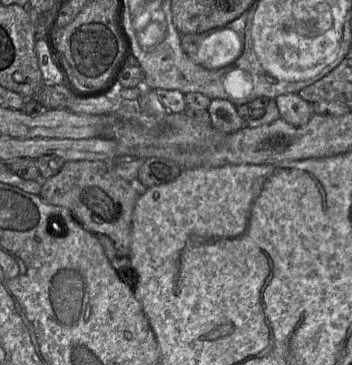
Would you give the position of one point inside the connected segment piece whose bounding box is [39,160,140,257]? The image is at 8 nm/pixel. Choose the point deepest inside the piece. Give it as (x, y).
(102, 203)

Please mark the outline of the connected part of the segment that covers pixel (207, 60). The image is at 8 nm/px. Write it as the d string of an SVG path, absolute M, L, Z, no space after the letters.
M223 29L205 37L197 50L196 62L207 69L219 69L234 62L242 53L239 34Z

